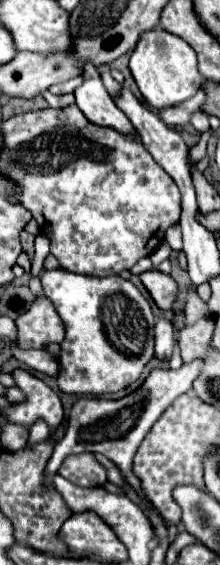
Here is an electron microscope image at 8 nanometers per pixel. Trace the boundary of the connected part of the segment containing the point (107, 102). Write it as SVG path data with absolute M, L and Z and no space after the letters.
M90 61L82 65L80 77L82 77L82 85L74 89L74 97L78 109L86 115L86 119L96 125L108 125L120 129L122 133L132 133L134 131L132 123L120 109L116 109L114 99L108 95L106 87L102 85L98 69Z

